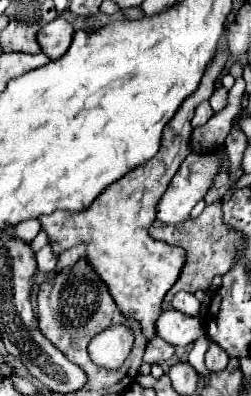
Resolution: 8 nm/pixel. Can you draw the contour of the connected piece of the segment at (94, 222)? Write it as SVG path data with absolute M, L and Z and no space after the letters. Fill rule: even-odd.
M227 33L219 39L217 53L213 61L207 65L205 75L193 95L181 103L177 115L165 125L161 149L153 159L135 167L133 171L125 173L117 183L107 187L95 201L93 207L85 211L55 211L53 215L43 215L39 221L43 231L49 235L53 251L59 255L63 249L69 249L79 243L87 243L87 259L91 267L105 279L117 307L127 315L141 323L145 335L149 339L155 335L155 321L161 315L161 303L165 293L177 281L181 273L181 265L185 261L185 251L179 247L157 243L149 239L147 229L155 221L155 207L169 187L173 175L177 173L183 159L189 155L189 131L191 131L191 117L199 103L207 101L213 95L213 85L221 77L227 67L229 49L227 49Z

